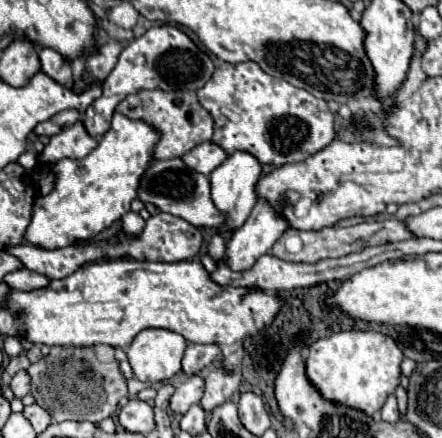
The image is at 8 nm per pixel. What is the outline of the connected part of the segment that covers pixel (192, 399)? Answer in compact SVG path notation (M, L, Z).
M200 374L184 378L170 396L170 410L174 414L184 414L192 404L200 402L202 394L204 394L204 378Z

